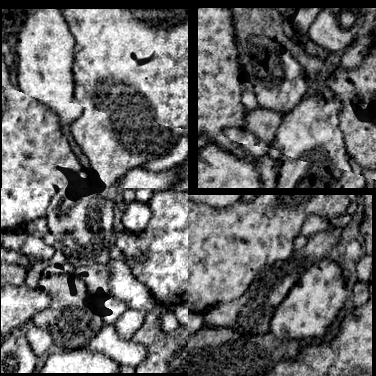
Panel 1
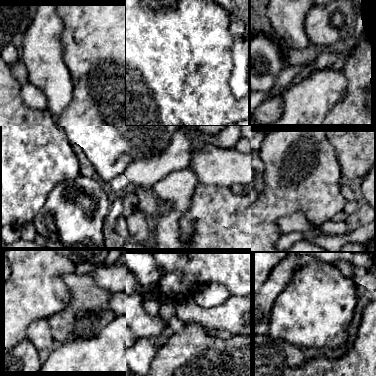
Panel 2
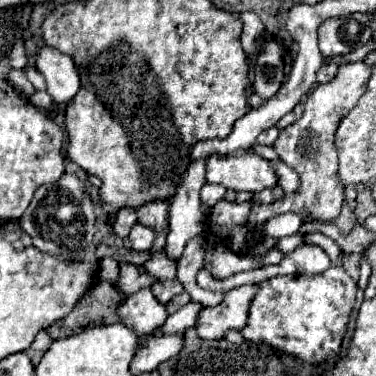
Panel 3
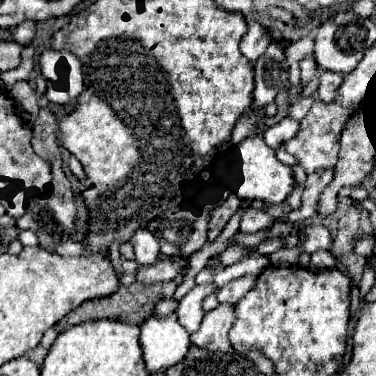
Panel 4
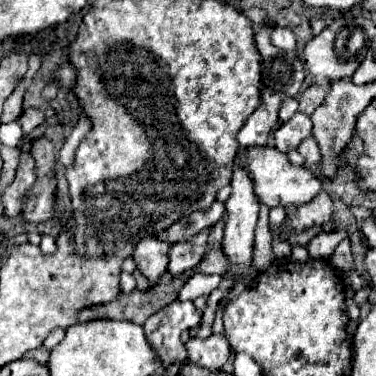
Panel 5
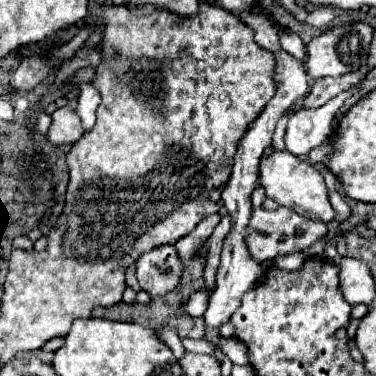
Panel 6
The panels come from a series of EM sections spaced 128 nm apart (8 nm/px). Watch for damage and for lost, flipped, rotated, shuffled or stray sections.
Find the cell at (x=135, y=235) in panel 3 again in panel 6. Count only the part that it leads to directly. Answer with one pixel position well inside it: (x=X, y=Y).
(x=158, y=272)

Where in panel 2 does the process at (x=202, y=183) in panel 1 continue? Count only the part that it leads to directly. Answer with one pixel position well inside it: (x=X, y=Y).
(x=215, y=167)

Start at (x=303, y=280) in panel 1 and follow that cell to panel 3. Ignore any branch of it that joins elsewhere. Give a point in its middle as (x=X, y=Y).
(x=304, y=315)

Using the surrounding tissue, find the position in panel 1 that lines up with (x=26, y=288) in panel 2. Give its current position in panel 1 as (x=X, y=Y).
(x=24, y=290)

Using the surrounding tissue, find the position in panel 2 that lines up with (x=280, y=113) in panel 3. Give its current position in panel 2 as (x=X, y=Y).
(x=269, y=109)

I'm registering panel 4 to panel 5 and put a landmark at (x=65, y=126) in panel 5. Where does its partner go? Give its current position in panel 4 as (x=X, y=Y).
(x=65, y=126)

